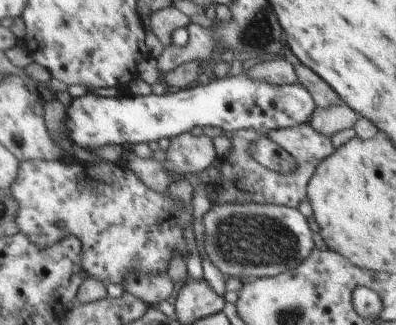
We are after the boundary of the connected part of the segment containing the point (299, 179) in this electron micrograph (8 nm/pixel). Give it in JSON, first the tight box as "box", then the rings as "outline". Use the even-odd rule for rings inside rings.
{"box":[211,124,335,209],"outline":[[[308,124],[286,129],[273,129],[265,136],[293,157],[295,161],[294,169],[283,174],[259,167],[247,151],[247,147],[258,137],[256,131],[252,128],[243,128],[240,132],[233,132],[230,134],[231,147],[229,154],[221,159],[221,177],[217,183],[213,183],[213,186],[218,187],[220,191],[215,201],[211,203],[211,207],[225,205],[225,203],[241,203],[241,205],[255,203],[255,205],[275,205],[299,209],[301,201],[308,201],[307,187],[309,187],[309,181],[311,181],[313,173],[325,157],[329,157],[331,153],[335,152],[331,136],[319,133],[317,129],[313,129]]]}

